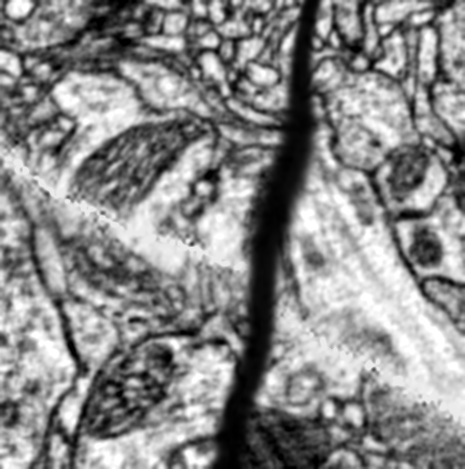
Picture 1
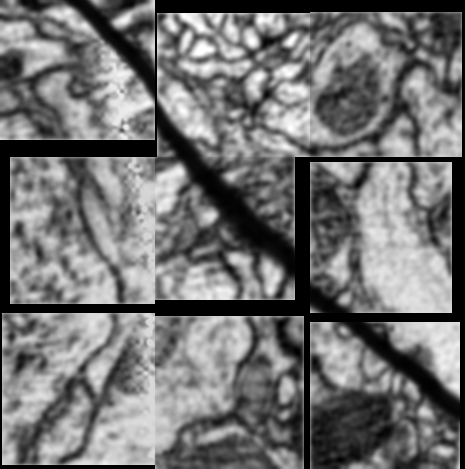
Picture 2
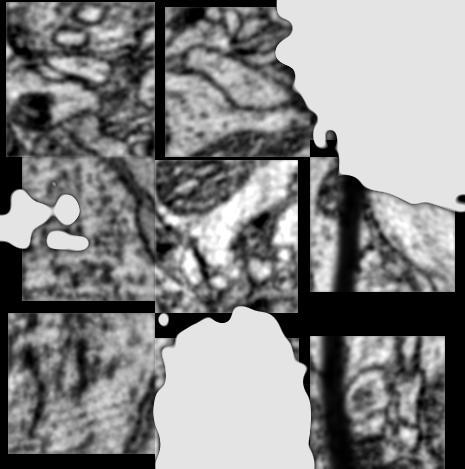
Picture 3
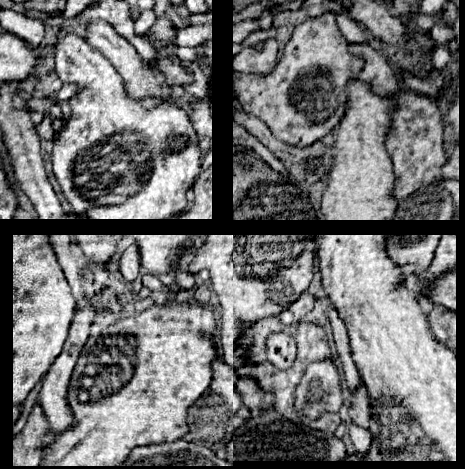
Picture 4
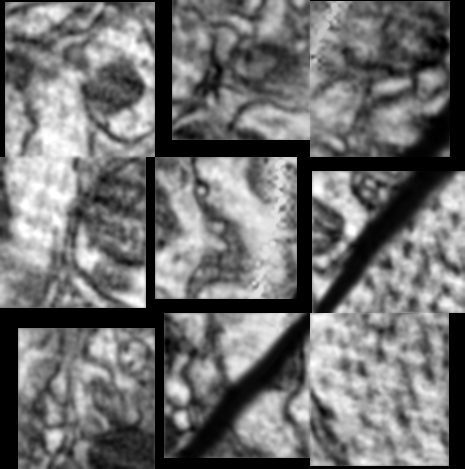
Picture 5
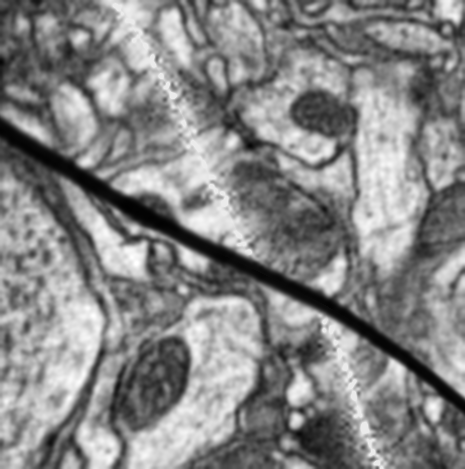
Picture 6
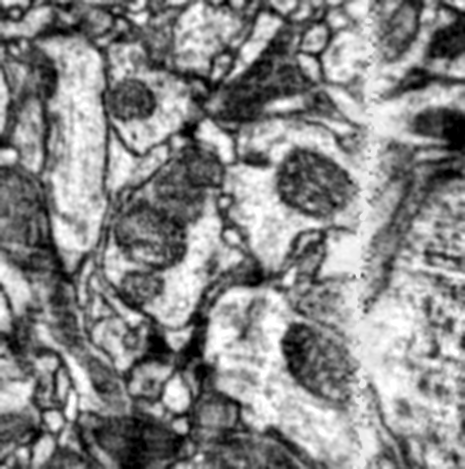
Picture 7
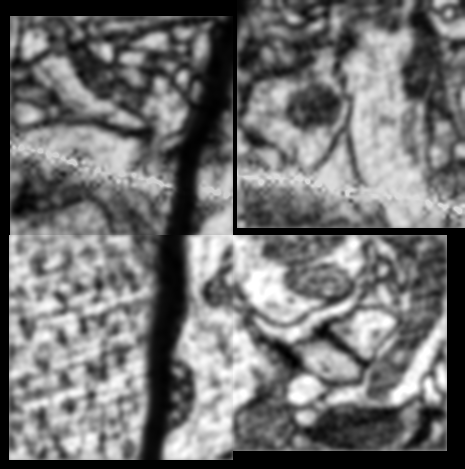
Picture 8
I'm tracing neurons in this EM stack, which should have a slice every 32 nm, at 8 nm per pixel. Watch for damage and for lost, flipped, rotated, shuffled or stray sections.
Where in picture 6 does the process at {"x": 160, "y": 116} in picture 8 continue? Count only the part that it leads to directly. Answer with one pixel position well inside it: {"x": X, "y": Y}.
{"x": 112, "y": 89}

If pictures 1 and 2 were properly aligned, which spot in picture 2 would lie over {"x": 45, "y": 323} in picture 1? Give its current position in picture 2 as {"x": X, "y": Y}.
{"x": 98, "y": 283}

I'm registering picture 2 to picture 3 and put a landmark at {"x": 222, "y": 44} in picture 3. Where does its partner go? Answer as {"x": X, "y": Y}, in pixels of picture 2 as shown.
{"x": 171, "y": 56}

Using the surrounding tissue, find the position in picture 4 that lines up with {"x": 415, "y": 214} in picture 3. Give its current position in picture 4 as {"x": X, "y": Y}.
{"x": 361, "y": 266}

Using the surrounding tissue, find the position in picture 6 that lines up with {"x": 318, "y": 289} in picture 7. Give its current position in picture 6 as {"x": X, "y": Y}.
{"x": 156, "y": 299}

